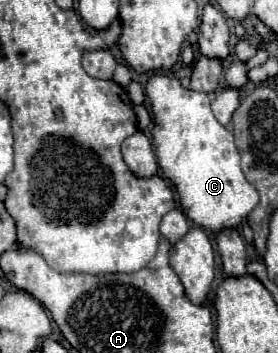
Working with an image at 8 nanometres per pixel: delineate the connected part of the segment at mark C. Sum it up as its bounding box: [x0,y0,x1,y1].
[145,73,259,233]

